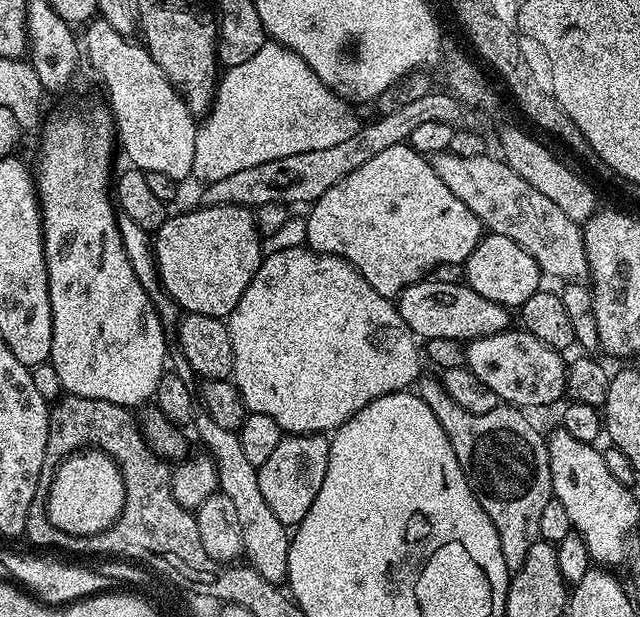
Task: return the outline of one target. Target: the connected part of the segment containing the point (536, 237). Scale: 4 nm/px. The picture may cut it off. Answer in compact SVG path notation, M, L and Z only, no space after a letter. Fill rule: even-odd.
M445 151L434 153L429 163L433 166L437 178L441 178L441 182L445 182L445 186L449 186L449 190L453 190L453 194L461 198L461 202L465 202L469 210L473 210L473 214L488 233L496 232L505 238L513 238L513 242L517 242L521 250L529 250L544 277L556 276L560 282L582 281L588 275L582 227L573 218L569 218L569 214L559 209L551 199L545 198L541 190L533 190L533 186L529 186L529 182L525 182L521 174L514 172L506 159L503 160L494 160L491 154L461 158L451 151Z

